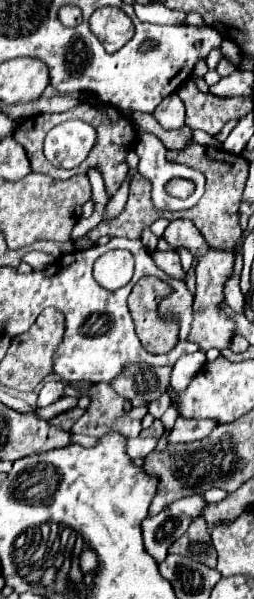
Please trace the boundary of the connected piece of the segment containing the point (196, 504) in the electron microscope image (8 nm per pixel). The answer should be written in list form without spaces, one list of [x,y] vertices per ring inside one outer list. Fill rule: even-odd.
[[[185,497],[183,501],[167,505],[161,513],[143,519],[141,531],[143,531],[145,551],[157,563],[161,563],[167,555],[169,545],[187,531],[189,521],[199,517],[205,505],[207,503],[203,497]]]

